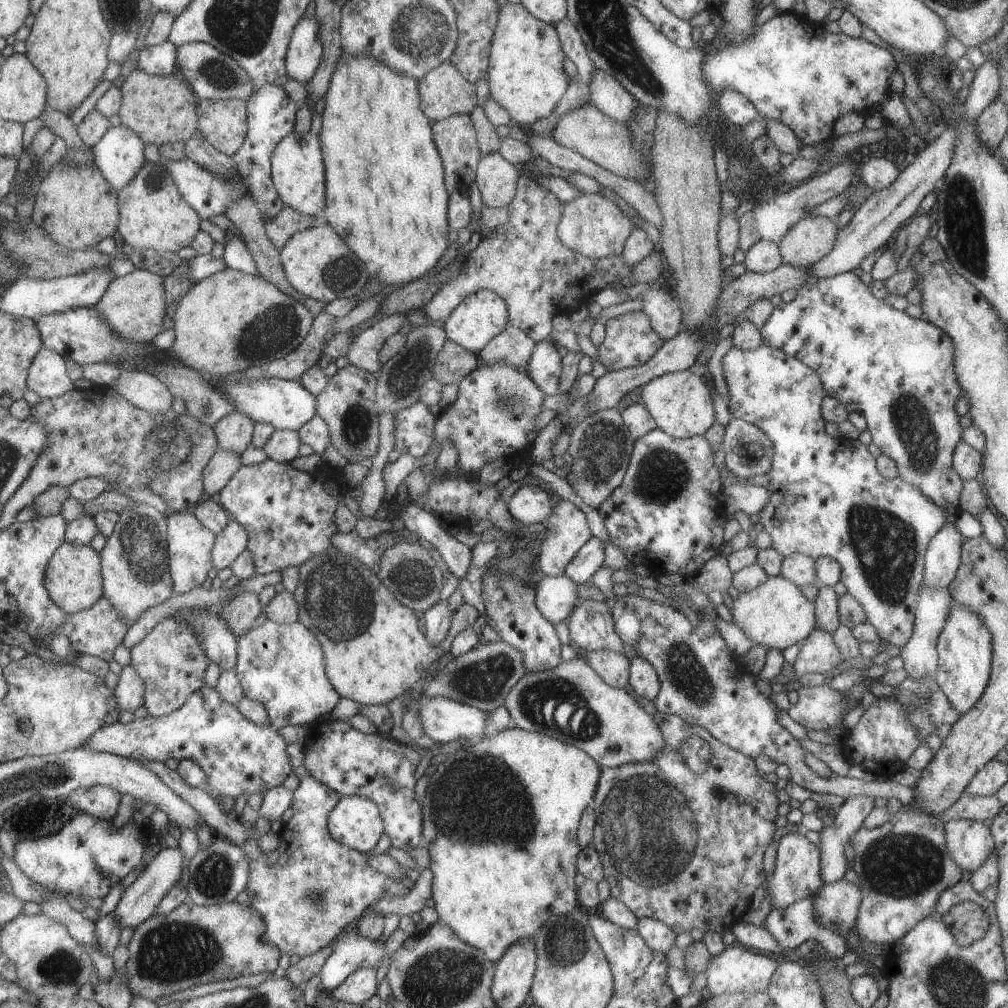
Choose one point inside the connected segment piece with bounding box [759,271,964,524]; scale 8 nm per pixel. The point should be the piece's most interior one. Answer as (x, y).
(897, 370)

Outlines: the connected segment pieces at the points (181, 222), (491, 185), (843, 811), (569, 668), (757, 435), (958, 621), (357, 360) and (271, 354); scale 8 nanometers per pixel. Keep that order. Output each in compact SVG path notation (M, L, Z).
M146 161L132 182L117 192L120 216L117 230L123 242L136 250L177 253L184 246L190 246L200 231L198 212L182 198L164 161Z
M500 153L483 155L477 166L476 184L483 204L490 208L507 208L516 196L517 182L522 171Z
M870 796L848 798L836 811L833 824L819 832L823 886L844 879L849 869L845 846L852 845L854 834L863 827L864 819L874 812L874 799Z
M583 654L572 660L562 660L556 668L550 670L527 672L508 693L504 708L508 710L513 726L525 731L542 732L564 744L580 748L601 767L614 768L622 764L650 762L654 754L664 746L664 738L645 706L624 689L608 686L588 664Z
M731 418L723 444L725 463L740 478L752 478L770 472L774 447L768 435L755 424Z
M953 603L944 628L938 636L937 685L950 700L956 712L966 714L984 694L992 670L992 634L980 620L980 616L968 606Z
M392 314L383 317L374 326L358 333L354 342L350 344L350 350L346 354L350 365L357 366L376 375L382 368L378 356L384 342L389 336L402 330L410 324L406 314Z
M227 267L204 280L194 283L178 304L174 314L174 332L176 338L169 353L182 360L187 367L212 375L241 373L252 367L270 364L273 360L284 358L298 348L308 336L314 315L301 302L284 294L272 282L259 274L244 274Z

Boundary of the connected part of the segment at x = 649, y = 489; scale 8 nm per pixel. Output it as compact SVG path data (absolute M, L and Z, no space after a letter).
M656 427L648 434L635 439L632 456L622 484L612 492L608 501L598 508L616 545L630 565L642 564L653 576L659 574L686 574L694 576L706 562L720 554L724 541L724 526L729 519L720 501L722 492L720 471L714 462L714 450L704 436L677 439Z

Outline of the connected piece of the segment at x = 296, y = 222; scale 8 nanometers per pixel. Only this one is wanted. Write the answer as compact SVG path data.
M285 206L274 218L266 218L264 228L268 238L282 250L291 236L297 232L317 227L322 218L305 215L292 207Z

